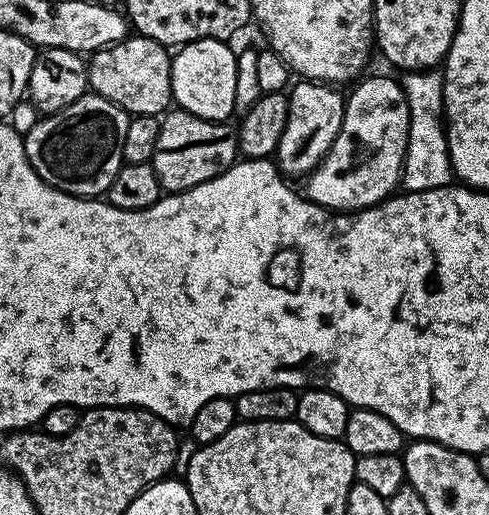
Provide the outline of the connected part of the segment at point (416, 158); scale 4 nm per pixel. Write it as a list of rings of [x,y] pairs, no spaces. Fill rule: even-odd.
[[[437,68],[410,70],[399,78],[401,91],[405,93],[409,109],[409,139],[403,167],[403,186],[406,191],[416,192],[450,185],[455,175],[449,159],[449,141],[443,125],[445,117],[445,80]]]

